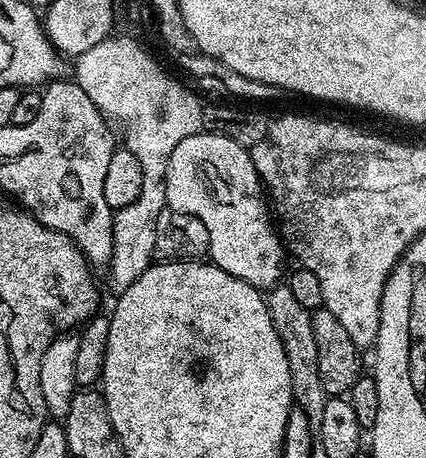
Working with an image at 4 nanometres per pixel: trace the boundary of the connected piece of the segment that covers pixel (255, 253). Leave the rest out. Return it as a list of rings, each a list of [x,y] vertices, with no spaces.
[[[206,131],[181,139],[181,143],[173,147],[173,155],[167,157],[165,195],[167,209],[172,214],[183,219],[196,217],[205,223],[205,228],[209,233],[209,257],[217,267],[221,267],[221,271],[229,271],[229,275],[249,283],[260,291],[270,291],[280,284],[284,276],[285,246],[273,224],[273,213],[269,208],[263,183],[253,167],[253,159],[246,148],[223,134]]]

